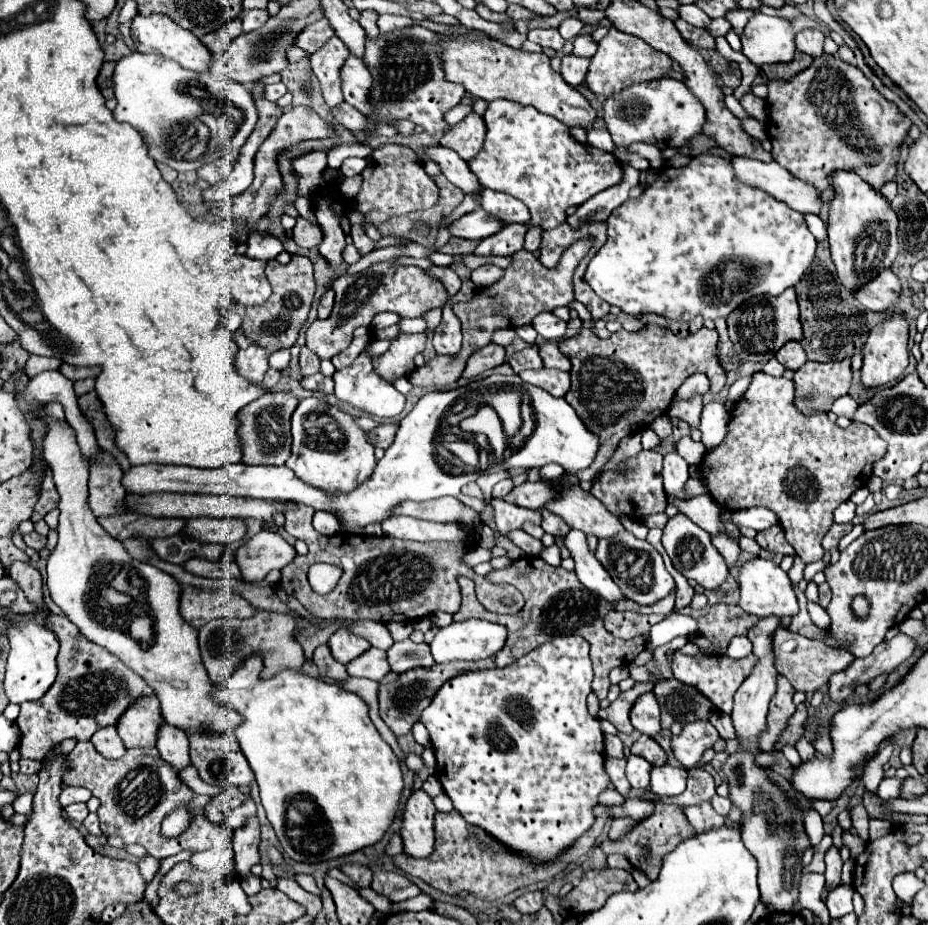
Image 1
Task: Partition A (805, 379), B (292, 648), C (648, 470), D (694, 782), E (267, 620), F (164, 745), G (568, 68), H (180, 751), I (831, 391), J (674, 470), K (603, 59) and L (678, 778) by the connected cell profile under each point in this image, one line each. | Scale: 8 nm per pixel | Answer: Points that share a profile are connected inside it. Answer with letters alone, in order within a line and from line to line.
A I
B E
C
D
F H
G
J
K
L

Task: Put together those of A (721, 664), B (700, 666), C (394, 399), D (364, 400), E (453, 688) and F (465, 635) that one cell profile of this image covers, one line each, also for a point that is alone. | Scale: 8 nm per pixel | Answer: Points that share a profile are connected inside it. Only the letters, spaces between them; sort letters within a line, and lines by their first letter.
A B
C D
E
F

